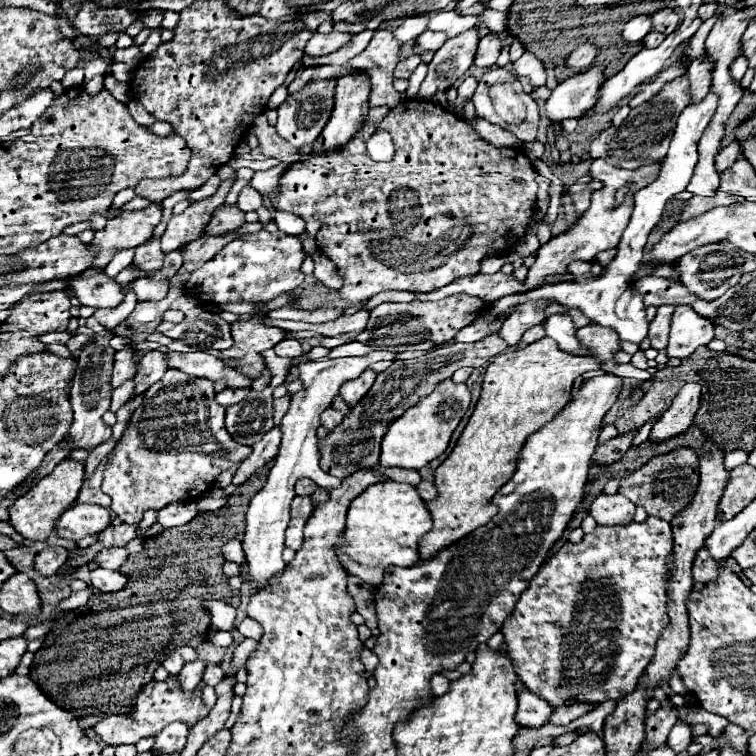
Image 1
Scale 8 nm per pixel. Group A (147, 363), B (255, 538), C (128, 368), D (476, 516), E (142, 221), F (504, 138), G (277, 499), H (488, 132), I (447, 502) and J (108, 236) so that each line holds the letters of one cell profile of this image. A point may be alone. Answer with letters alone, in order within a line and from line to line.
A
B G
C
D I
E J
F H

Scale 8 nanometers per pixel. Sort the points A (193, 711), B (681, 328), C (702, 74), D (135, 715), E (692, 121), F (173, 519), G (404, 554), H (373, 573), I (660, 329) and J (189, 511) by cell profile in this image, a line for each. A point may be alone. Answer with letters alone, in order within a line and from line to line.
A D
B
C
E
F J
G H
I

